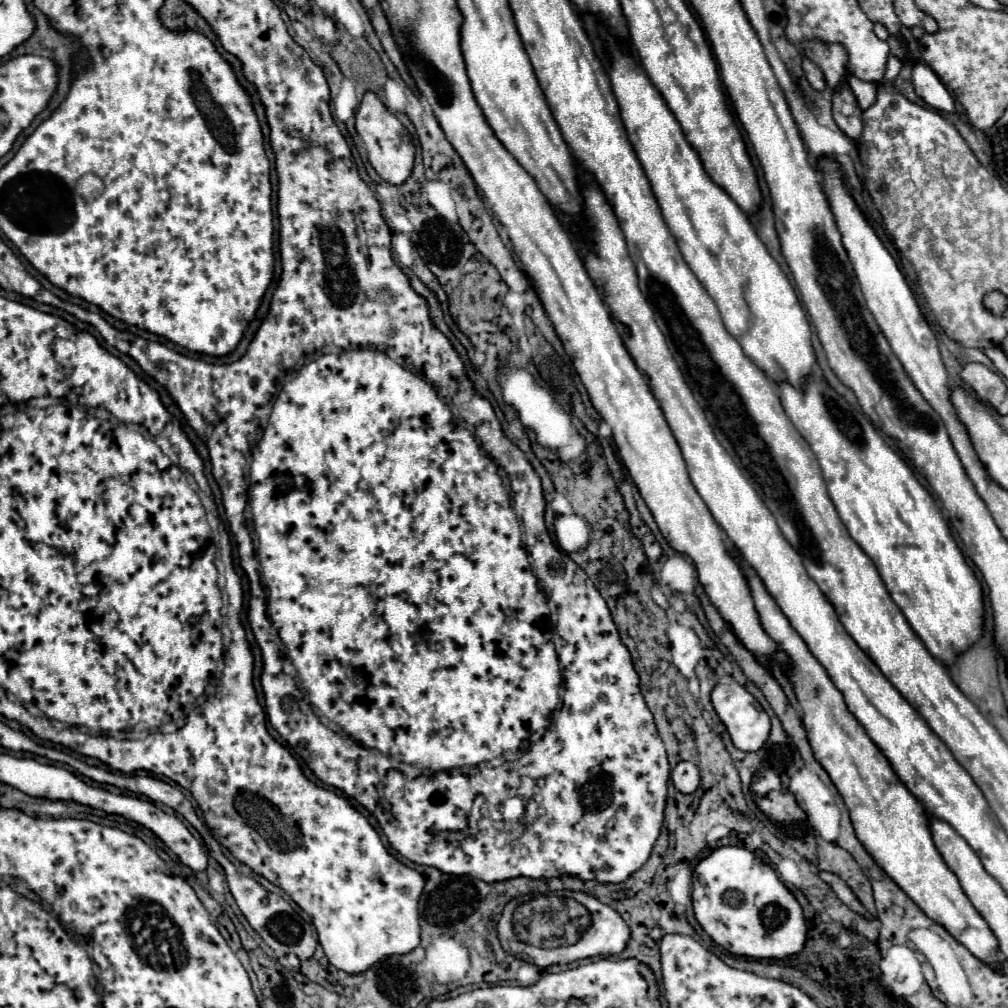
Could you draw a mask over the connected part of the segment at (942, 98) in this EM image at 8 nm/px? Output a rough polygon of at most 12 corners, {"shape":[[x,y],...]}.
{"shape":[[930,66],[912,70],[914,90],[934,110],[952,112],[954,100]]}

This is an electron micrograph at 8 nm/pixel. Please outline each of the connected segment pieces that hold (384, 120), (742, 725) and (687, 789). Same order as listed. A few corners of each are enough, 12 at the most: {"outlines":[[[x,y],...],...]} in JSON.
{"outlines":[[[374,92],[358,106],[356,132],[372,168],[402,184],[414,146]],[[738,682],[716,684],[712,706],[738,750],[762,748],[770,718]],[[680,762],[672,770],[674,786],[692,794],[700,786],[698,768]]]}

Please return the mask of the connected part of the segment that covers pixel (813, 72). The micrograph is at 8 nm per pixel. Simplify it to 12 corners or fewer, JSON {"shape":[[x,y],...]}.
{"shape":[[802,60],[806,80],[814,90],[826,88],[824,74],[812,60]]}

